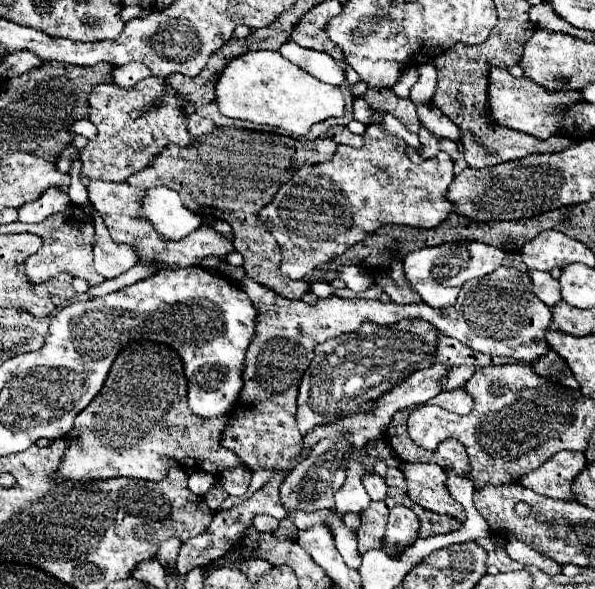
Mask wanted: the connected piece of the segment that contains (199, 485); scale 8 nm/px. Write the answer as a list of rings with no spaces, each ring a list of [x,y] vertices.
[[[195,471],[189,475],[189,489],[195,493],[195,495],[205,495],[213,485],[217,483],[217,477],[205,473],[205,471]]]

